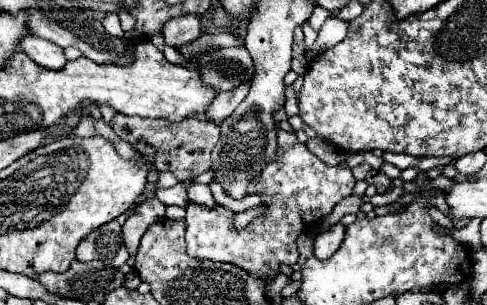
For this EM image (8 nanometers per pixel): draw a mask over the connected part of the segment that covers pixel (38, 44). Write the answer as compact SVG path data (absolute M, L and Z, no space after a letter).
M28 34L20 40L20 50L30 58L34 60L36 64L40 64L42 68L48 68L48 70L62 70L64 64L66 64L66 56L64 56L64 50L56 44L52 44L50 40L44 40L40 36L34 36L34 34Z

